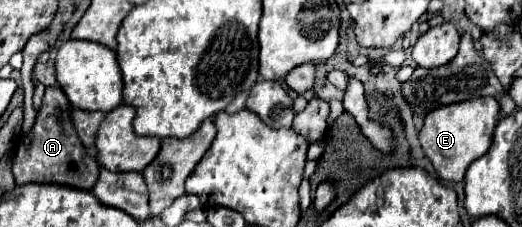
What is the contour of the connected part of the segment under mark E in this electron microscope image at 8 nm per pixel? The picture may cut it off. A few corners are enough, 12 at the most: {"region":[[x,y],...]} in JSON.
{"region":[[494,97],[438,107],[420,145],[442,181],[490,149]]}

